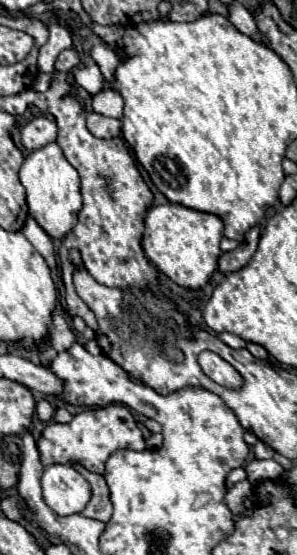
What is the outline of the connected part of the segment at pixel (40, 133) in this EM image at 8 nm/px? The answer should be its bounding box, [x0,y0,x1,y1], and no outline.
[21,117,57,151]

